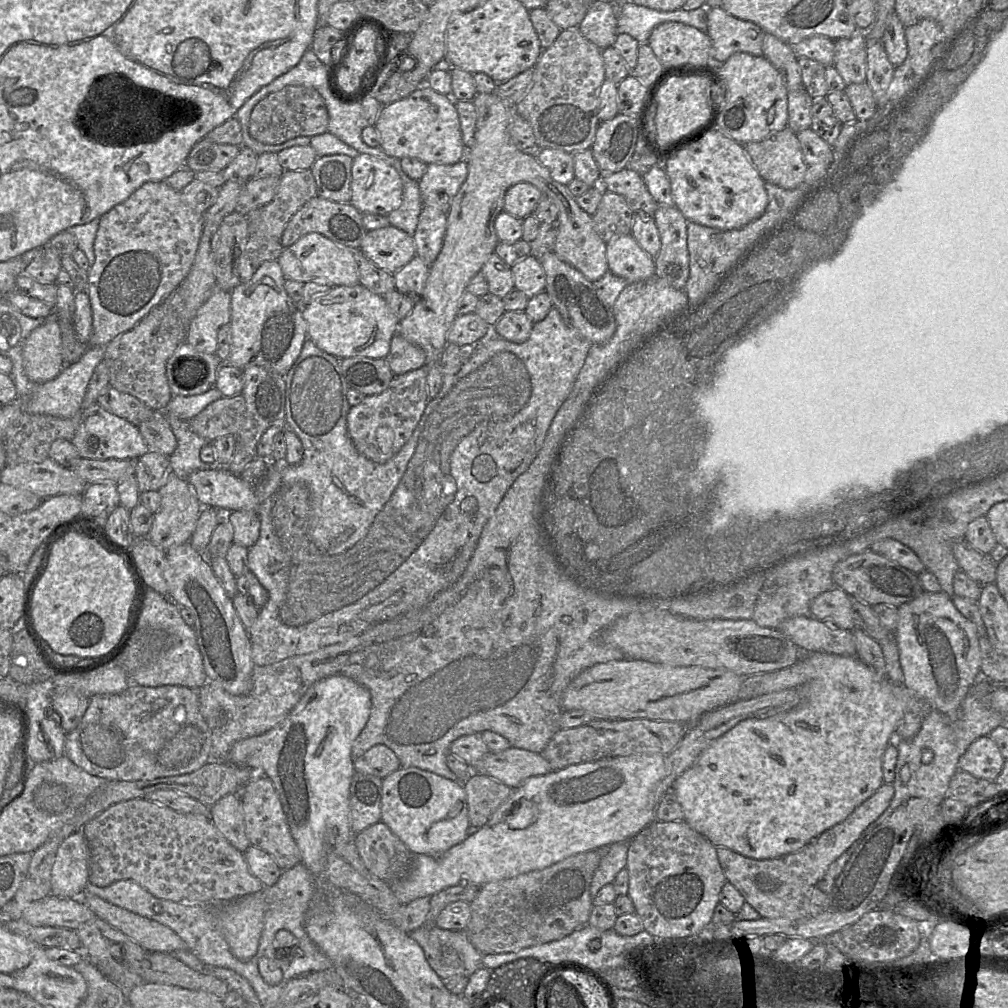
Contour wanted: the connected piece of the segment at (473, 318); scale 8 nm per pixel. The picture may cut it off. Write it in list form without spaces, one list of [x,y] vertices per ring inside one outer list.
[[[477,313],[458,314],[448,332],[446,344],[476,344],[482,337],[490,334],[491,328]]]

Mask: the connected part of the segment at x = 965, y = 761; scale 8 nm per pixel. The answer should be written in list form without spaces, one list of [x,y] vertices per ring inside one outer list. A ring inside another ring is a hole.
[[[989,736],[973,741],[958,762],[959,770],[977,778],[995,781],[1005,762],[996,742]]]

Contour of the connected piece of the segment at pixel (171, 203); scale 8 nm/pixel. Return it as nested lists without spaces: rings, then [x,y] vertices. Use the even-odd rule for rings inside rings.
[[[164,181],[147,182],[138,188],[125,201],[115,205],[100,217],[99,228],[94,241],[95,263],[88,273],[87,294],[92,311],[92,334],[88,347],[105,347],[121,334],[133,329],[155,306],[167,299],[188,275],[199,247],[204,227],[203,215],[194,212],[182,199],[182,192],[178,192]]]

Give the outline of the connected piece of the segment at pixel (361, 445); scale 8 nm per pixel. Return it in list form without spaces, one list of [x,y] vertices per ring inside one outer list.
[[[422,366],[404,374],[394,375],[389,386],[383,392],[365,396],[359,404],[351,406],[347,415],[347,430],[352,443],[360,454],[373,462],[386,463],[409,440],[429,401],[426,384],[427,373],[427,366]]]

